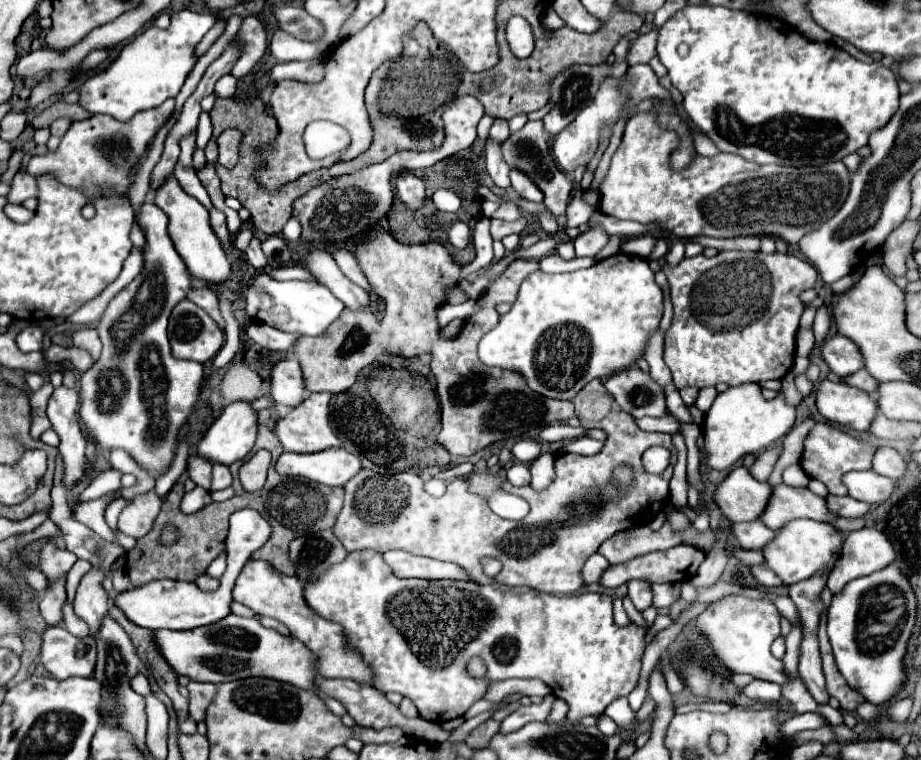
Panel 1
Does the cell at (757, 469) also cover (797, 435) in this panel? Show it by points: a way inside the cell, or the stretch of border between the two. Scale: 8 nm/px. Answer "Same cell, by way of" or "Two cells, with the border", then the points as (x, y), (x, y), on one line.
Two cells, with the border (768, 481), (770, 479), (770, 476), (772, 475), (772, 472), (774, 471), (774, 466), (776, 465), (778, 458), (781, 456), (783, 444)

